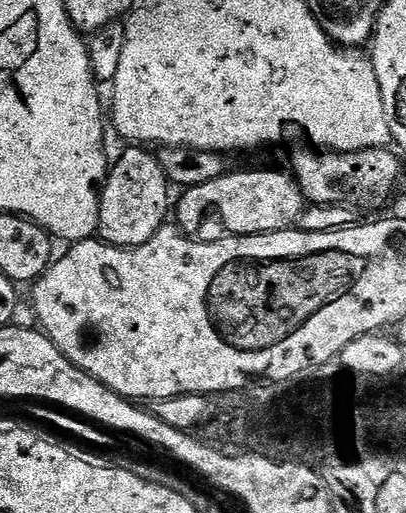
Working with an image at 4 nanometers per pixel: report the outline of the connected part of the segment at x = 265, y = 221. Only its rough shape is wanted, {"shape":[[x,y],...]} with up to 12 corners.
{"shape":[[224,172],[178,195],[182,233],[216,210],[228,235],[292,229],[305,195],[290,173]]}

